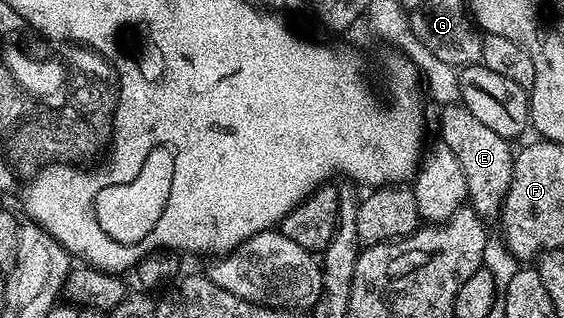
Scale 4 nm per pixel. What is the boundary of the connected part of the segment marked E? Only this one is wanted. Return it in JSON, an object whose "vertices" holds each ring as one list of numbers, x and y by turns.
{"vertices":[[462,103,445,104,440,112,439,139,462,162,462,174,466,174,467,203,482,218,499,217,500,207,504,205,506,190,510,190,512,177,512,162,514,148,509,141,504,140,494,130,489,130,479,118,474,118,470,110]]}

